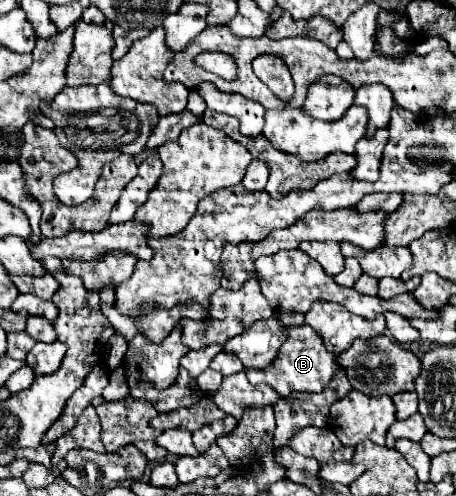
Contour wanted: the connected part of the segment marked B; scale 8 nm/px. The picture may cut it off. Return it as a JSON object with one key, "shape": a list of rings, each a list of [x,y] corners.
{"shape":[[[301,325],[301,327],[289,329],[289,337],[281,345],[279,357],[275,357],[275,361],[267,365],[267,369],[245,369],[245,373],[251,383],[255,385],[267,383],[281,397],[289,397],[295,391],[317,391],[317,393],[323,391],[329,385],[331,375],[335,375],[337,369],[339,365],[335,361],[335,355],[325,349],[323,341],[315,335],[315,331],[309,325]]]}

